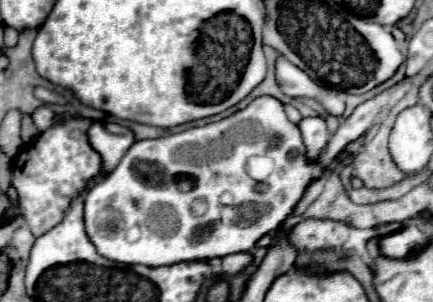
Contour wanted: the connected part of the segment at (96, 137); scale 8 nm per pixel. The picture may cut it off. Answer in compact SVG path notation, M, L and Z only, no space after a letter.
M94 121L87 135L90 146L102 156L102 172L88 184L90 188L92 184L100 182L108 172L112 172L118 166L126 150L134 144L134 134L122 124L114 124L114 122L105 124L102 121Z

